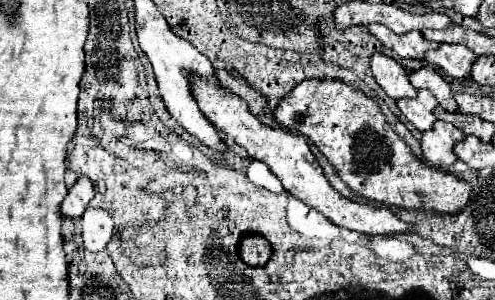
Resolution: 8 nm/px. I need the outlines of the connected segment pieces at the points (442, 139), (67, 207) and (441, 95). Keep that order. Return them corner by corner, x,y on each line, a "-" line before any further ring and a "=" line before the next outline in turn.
435,121
433,129
425,131
421,137
421,149
423,157
431,167
445,169
457,161
457,155
453,153
453,147
461,143
465,135
451,123
=
81,175
75,185
69,189
65,201
61,203
61,213
65,217
71,217
71,219
77,219
83,215
83,211
87,209
89,201
93,199
95,195
95,189
93,189
93,183
89,181
87,175
=
423,67
423,69
419,69
419,71
413,71
413,73
409,75
409,81
411,81
411,85
413,85
415,89
429,89
429,91
437,97
439,105
441,105
443,109
447,109
449,113
455,113
455,111
457,111
457,103
455,103
455,99
453,99
451,85
449,85
437,71
433,71
433,69
429,69
429,67

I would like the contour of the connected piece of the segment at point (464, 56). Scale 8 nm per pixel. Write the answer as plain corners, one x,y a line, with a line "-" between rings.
441,43
439,49
425,53
425,61
431,65
437,65
443,73
447,73
455,79
465,79
465,77
469,77
471,61
475,61
475,55
471,53
471,49
467,49
463,45

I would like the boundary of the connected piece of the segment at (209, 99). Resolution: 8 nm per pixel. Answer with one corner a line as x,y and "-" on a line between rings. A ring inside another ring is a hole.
195,79
193,81
193,93
199,103
201,113
219,129
223,131
231,141
241,145
253,159
263,161
275,177
283,183
287,193
303,201
305,205
317,209
323,213
331,223
337,227
349,229
349,231
359,231
359,233
369,233
369,235
387,235
387,233
405,233
411,231
411,225
405,221
399,221
399,217
385,205
369,205
369,203
355,203
347,197
343,197
337,189
331,187
327,181
321,165
317,163
315,155
309,149
309,143
303,135
295,135
285,129
273,129
265,123
261,123
255,115
249,113
247,103
237,97
235,93
221,89
213,85
213,81
203,81

